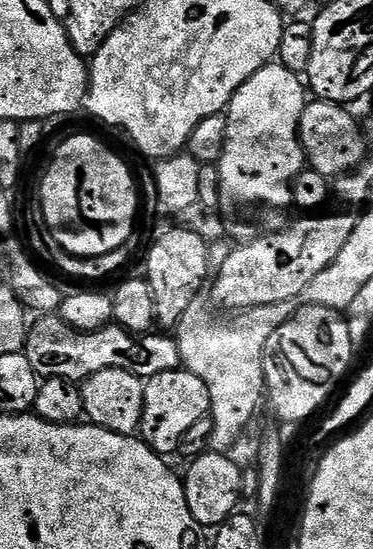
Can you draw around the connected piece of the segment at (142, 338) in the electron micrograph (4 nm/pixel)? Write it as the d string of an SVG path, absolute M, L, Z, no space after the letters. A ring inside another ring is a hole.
M44 314L37 324L28 330L28 341L24 344L24 356L30 358L37 377L62 378L83 382L98 370L121 368L135 376L147 378L180 368L180 348L171 335L160 330L150 332L127 332L119 326L99 328L96 332L79 332L58 314Z

